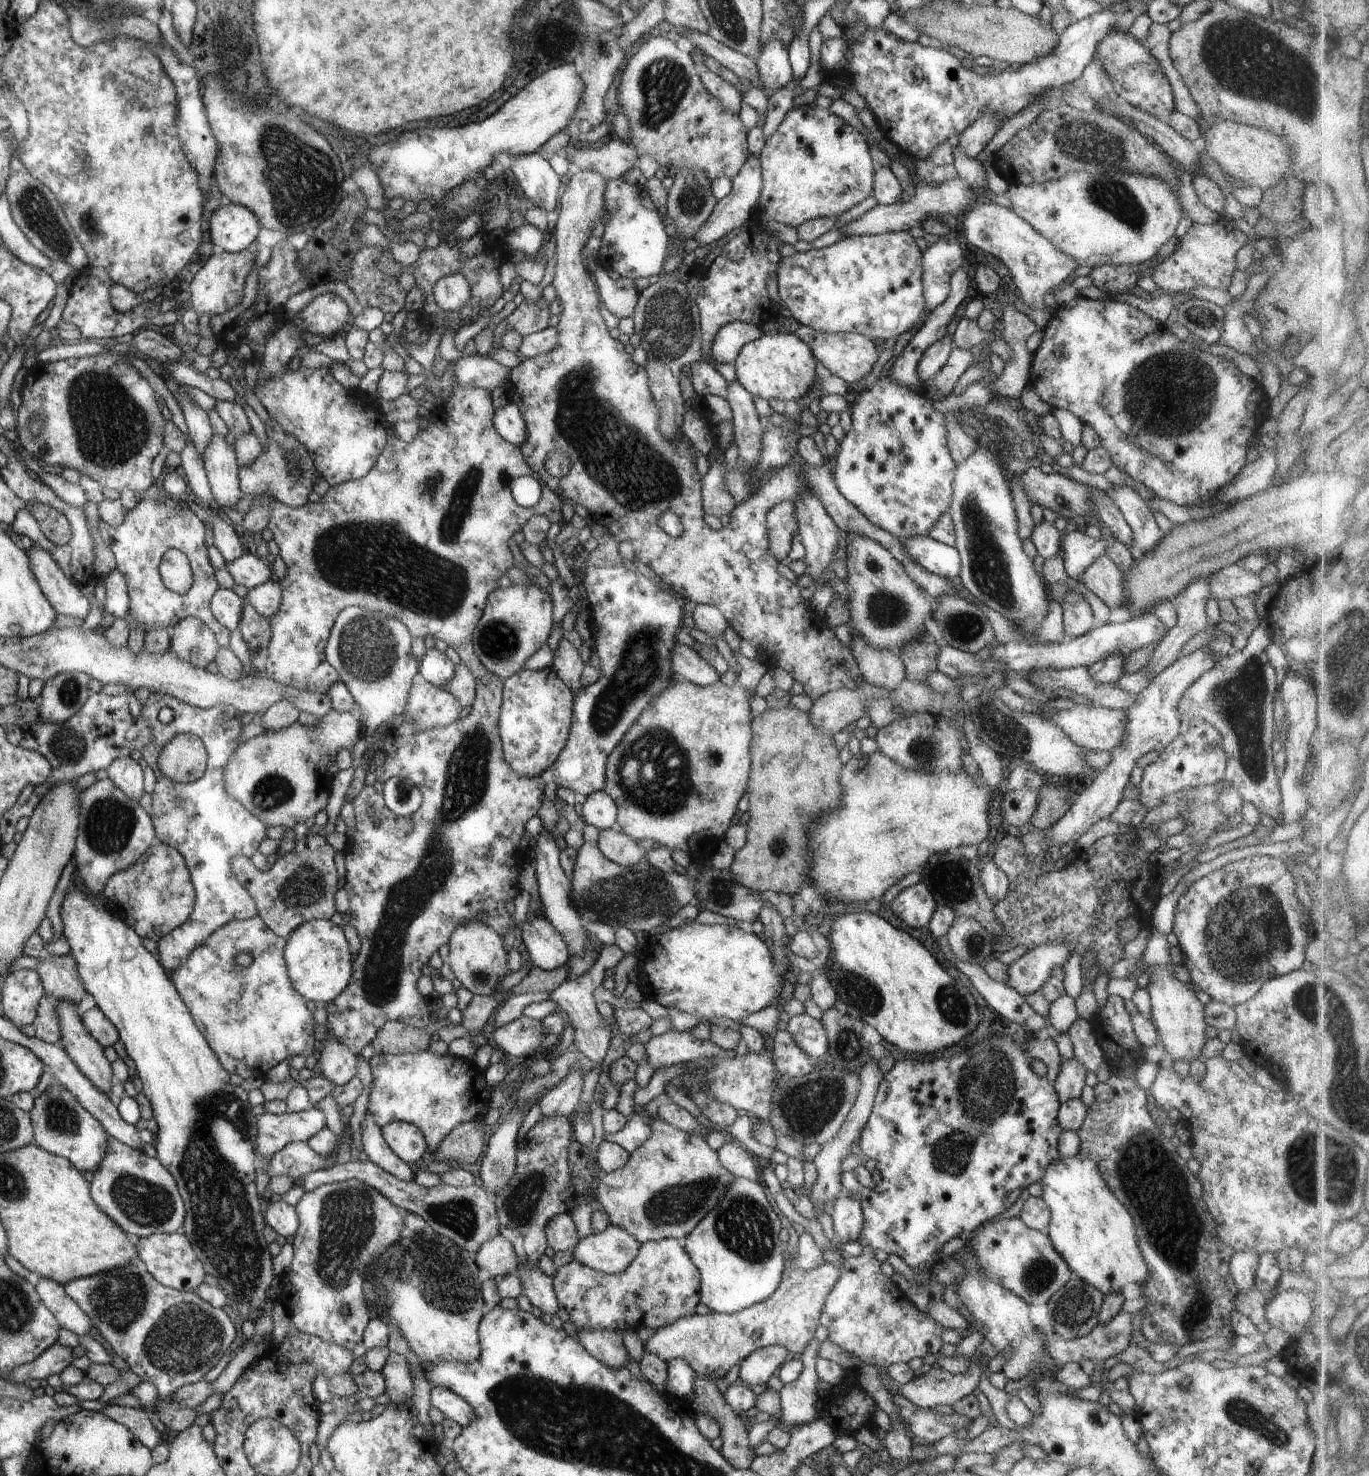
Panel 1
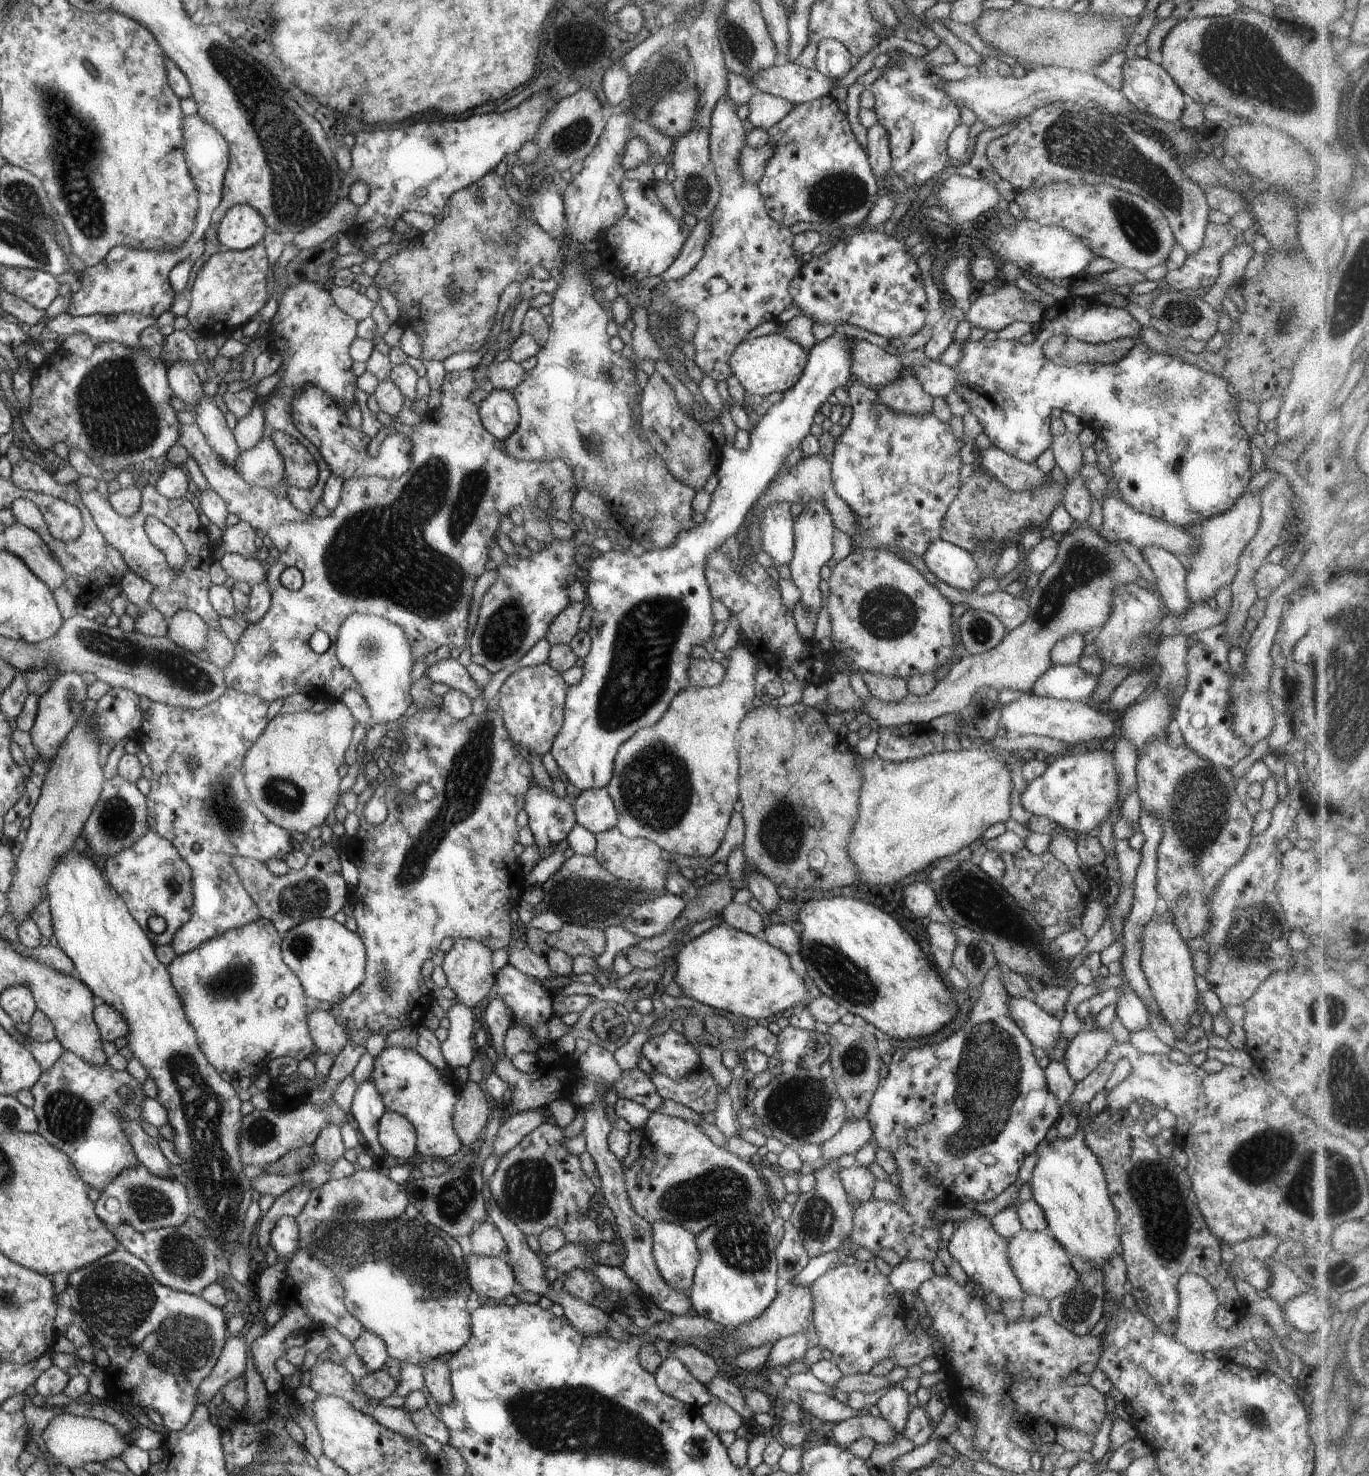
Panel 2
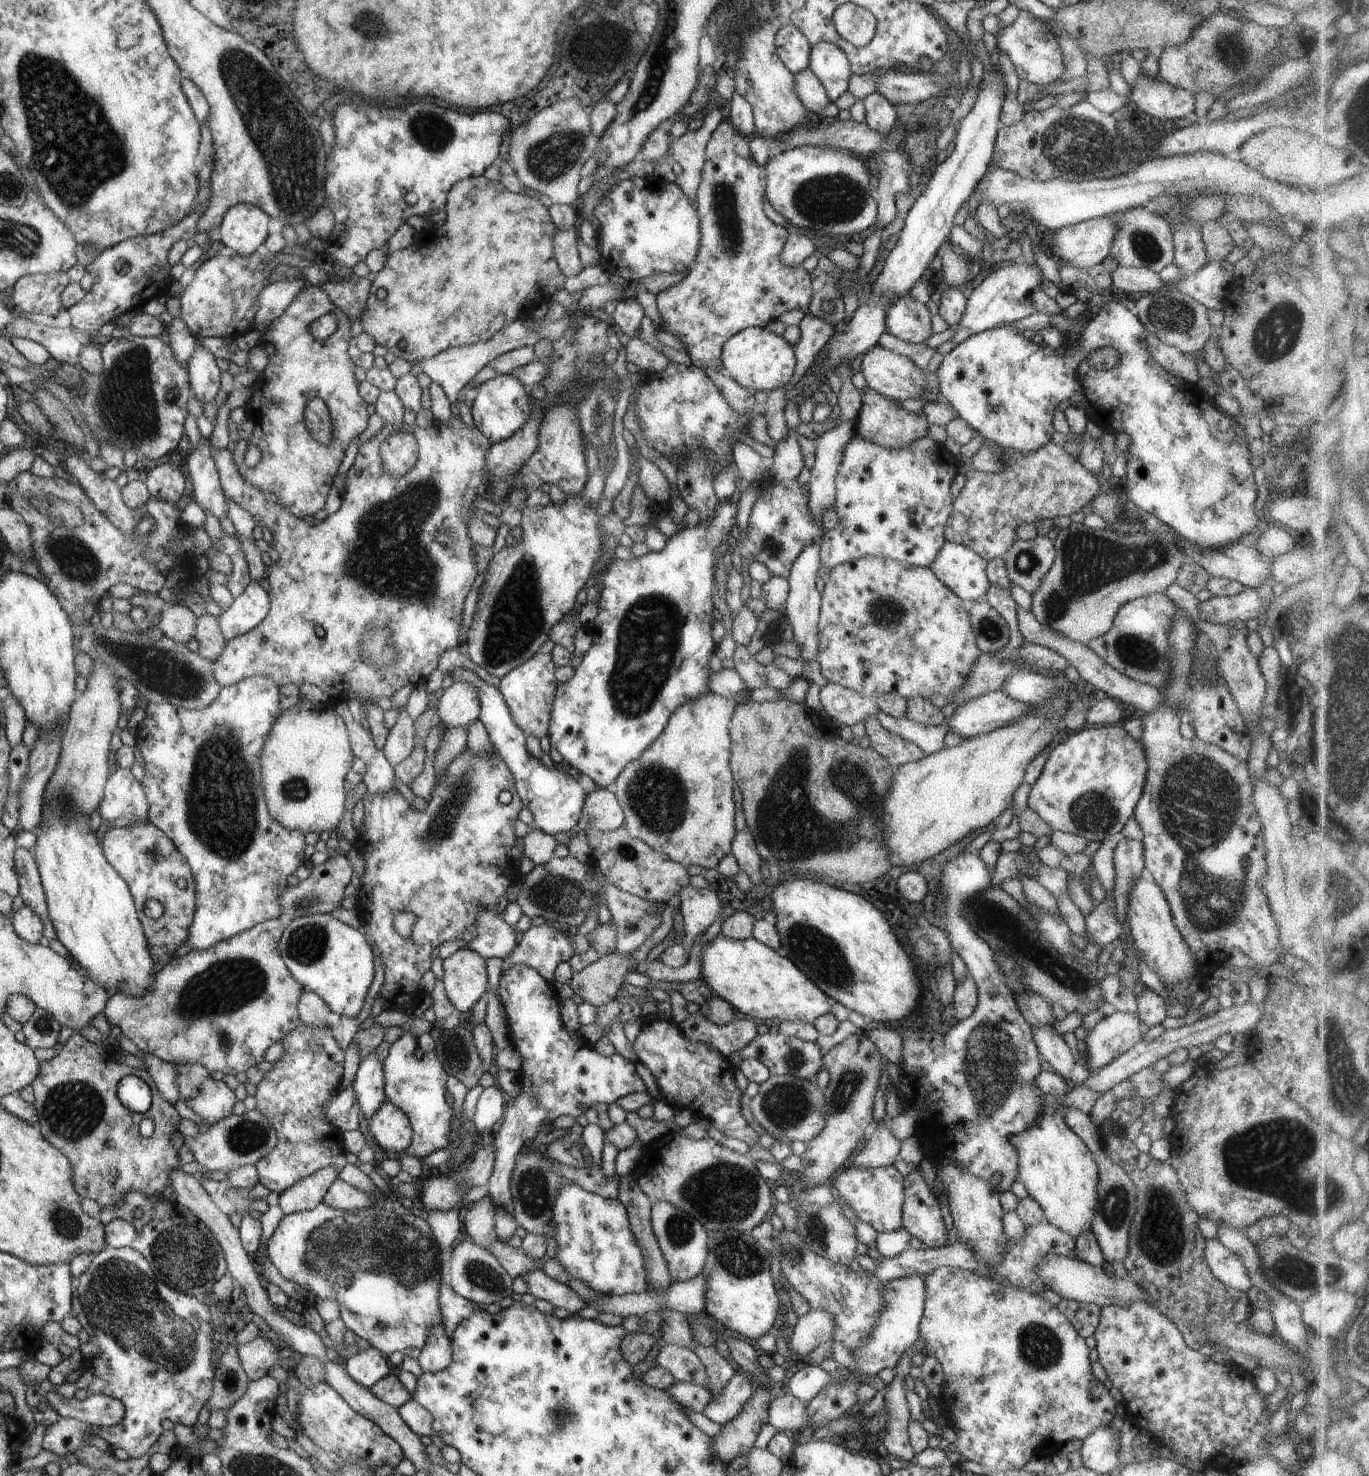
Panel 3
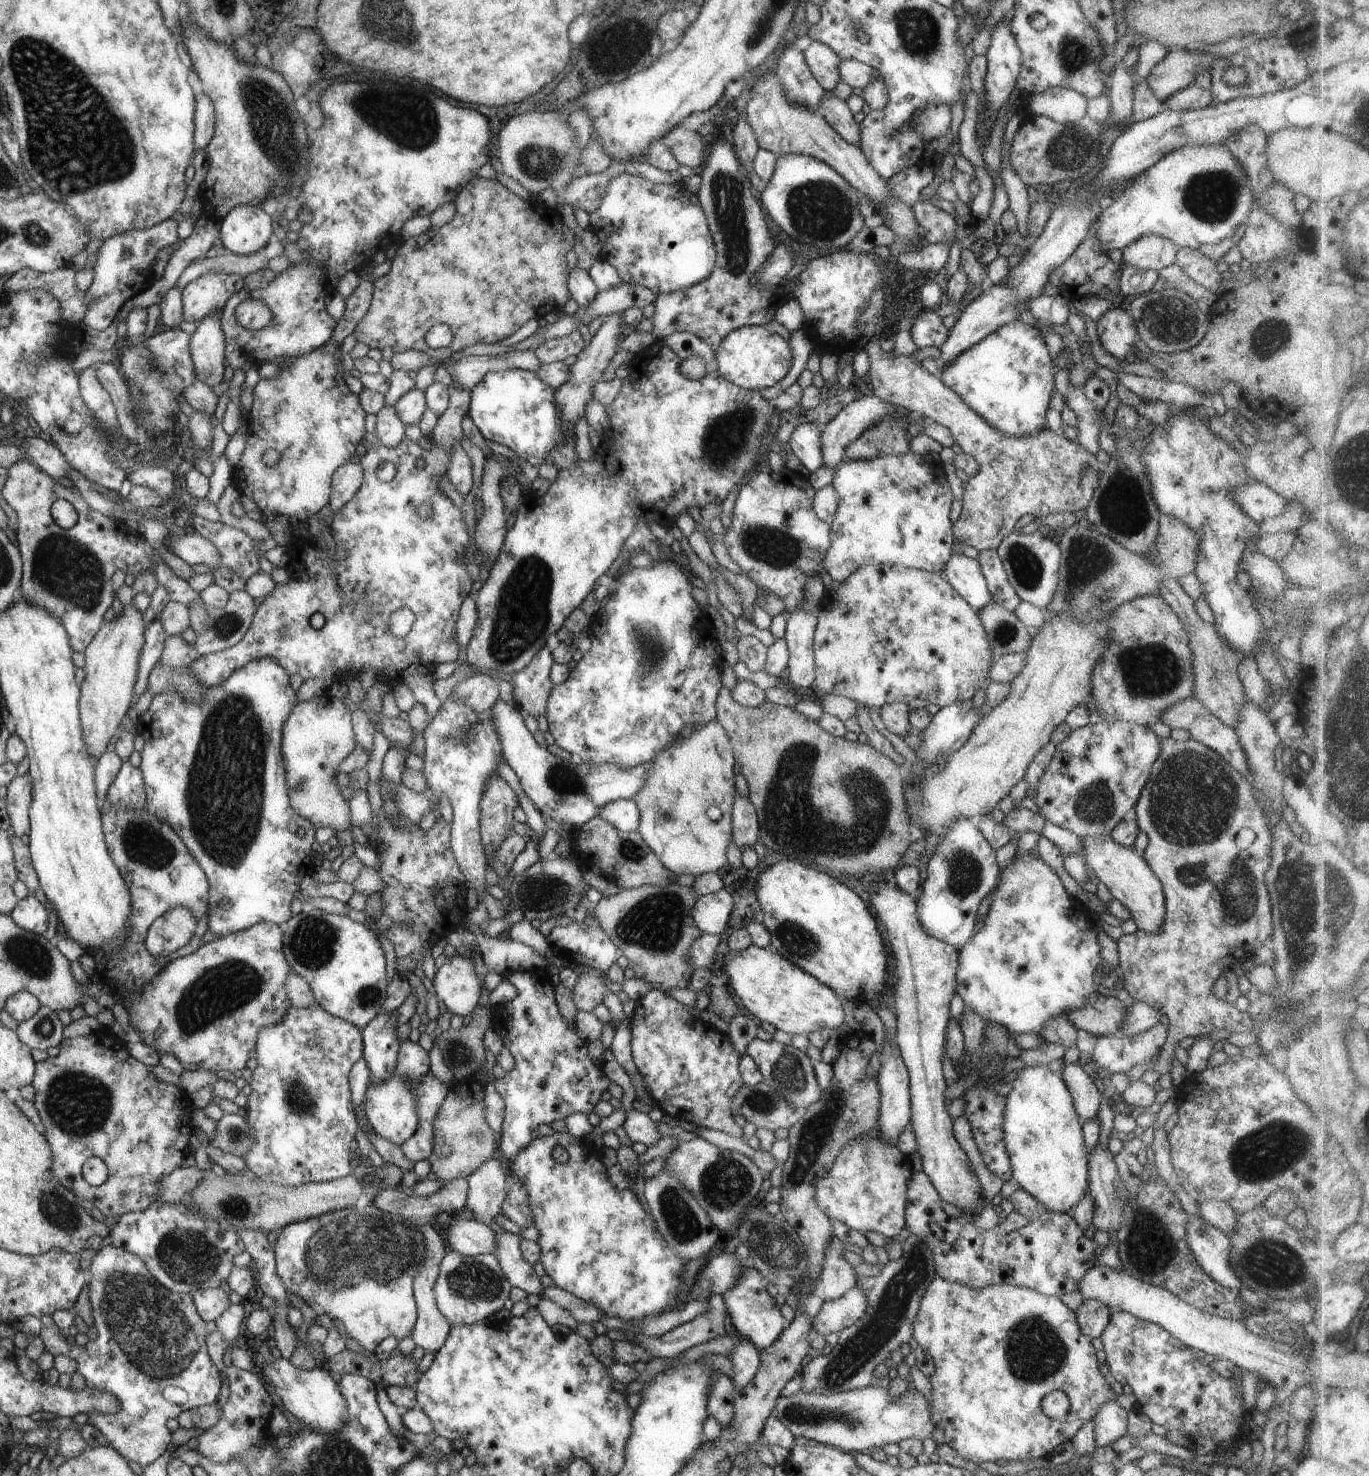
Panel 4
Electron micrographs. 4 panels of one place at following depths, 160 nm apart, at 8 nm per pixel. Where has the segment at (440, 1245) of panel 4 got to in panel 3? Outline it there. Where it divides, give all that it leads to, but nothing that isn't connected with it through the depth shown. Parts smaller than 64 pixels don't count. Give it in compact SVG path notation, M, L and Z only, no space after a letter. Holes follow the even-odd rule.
M442 1325L429 1332L429 1342L418 1356L418 1364L420 1364L422 1372L437 1373L450 1366L453 1359L451 1341L451 1338L446 1336Z

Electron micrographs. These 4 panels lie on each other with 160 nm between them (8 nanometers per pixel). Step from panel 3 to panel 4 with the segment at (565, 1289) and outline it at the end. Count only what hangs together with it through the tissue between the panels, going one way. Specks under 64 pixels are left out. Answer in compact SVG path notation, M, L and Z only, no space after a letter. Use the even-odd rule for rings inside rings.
M495 1233L497 1249L494 1254L505 1277L516 1286L524 1290L530 1297L540 1296L544 1292L544 1285L540 1277L536 1276L532 1265L523 1257L520 1248L521 1237L512 1233Z

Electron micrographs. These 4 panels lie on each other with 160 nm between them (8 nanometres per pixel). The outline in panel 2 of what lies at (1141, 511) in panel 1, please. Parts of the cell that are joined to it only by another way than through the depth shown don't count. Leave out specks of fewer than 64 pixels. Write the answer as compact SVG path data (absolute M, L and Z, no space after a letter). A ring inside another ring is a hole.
M1156 545L1145 546L1140 551L1155 574L1157 592L1164 598L1164 608L1175 615L1183 615L1192 608L1185 585L1187 570L1180 558Z

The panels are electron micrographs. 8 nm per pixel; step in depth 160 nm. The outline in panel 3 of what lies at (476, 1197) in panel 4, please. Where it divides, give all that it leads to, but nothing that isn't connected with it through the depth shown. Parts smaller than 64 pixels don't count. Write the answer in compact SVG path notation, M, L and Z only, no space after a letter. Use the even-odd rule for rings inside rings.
M489 1195L481 1199L480 1201L476 1201L468 1206L466 1206L467 1213L464 1214L464 1230L466 1230L466 1234L470 1236L470 1241L478 1246L485 1247L488 1249L497 1241L496 1233L494 1231L496 1226L496 1204L494 1204L494 1200L490 1198Z

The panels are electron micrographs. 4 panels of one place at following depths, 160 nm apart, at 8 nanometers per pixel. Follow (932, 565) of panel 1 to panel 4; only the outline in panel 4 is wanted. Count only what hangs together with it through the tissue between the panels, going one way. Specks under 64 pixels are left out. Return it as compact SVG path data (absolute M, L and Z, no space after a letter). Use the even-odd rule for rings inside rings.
M963 552L951 554L942 576L977 611L992 601L985 576L982 574L977 559L968 557Z

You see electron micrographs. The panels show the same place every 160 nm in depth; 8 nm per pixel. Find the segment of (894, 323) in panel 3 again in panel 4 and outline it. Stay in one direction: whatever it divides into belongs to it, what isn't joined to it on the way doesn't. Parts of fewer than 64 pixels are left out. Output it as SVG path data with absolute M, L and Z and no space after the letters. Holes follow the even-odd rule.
M922 307L911 323L910 336L920 349L940 348L948 333L949 329L942 323L942 318L929 308Z

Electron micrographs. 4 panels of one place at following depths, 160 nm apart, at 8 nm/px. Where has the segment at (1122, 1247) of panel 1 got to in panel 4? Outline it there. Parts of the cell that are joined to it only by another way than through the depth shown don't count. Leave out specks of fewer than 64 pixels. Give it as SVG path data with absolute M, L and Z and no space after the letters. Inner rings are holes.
M1046 1065L1037 1067L1025 1066L1023 1070L1012 1070L1009 1081L1012 1091L1005 1096L1005 1115L1003 1135L1005 1150L1009 1156L1013 1178L1018 1187L1033 1196L1043 1210L1051 1213L1070 1213L1087 1195L1089 1189L1089 1160L1087 1146L1084 1144L1083 1130L1079 1121L1073 1098L1063 1081L1061 1074L1050 1072Z

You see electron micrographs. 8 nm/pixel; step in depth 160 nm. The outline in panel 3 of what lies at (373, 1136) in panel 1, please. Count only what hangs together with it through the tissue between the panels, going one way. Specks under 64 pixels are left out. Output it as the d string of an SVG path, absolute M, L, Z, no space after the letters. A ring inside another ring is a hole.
M376 1052L360 1061L352 1087L366 1120L370 1120L386 1101L383 1074L383 1061L378 1060Z

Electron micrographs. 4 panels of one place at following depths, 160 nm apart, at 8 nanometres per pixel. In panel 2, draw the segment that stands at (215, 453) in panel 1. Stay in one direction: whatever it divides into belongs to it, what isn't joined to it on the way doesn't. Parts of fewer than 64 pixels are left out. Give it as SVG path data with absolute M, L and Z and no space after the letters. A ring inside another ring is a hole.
M203 395L195 408L195 423L205 433L208 444L219 454L227 465L234 466L240 455L240 445L233 431L226 424L224 414L213 399Z

